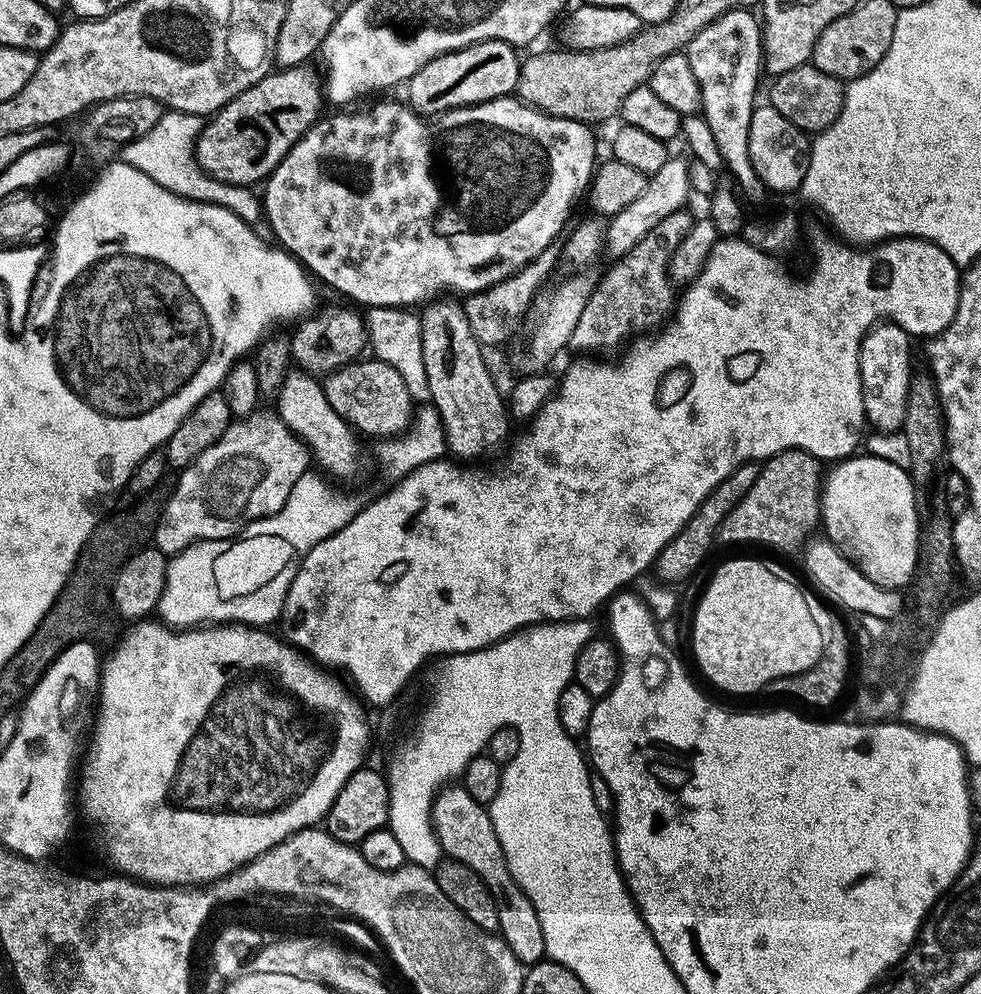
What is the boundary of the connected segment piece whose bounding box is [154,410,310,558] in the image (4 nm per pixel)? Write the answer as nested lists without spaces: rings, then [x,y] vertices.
[[[255,410],[249,416],[243,419],[237,419],[228,425],[228,429],[218,438],[213,445],[206,450],[202,450],[202,454],[198,454],[198,458],[193,464],[189,464],[187,468],[179,473],[180,481],[176,484],[176,489],[172,492],[172,497],[167,497],[164,510],[160,514],[160,521],[156,524],[154,533],[155,547],[159,548],[165,556],[171,558],[177,552],[181,552],[183,548],[188,548],[192,544],[198,544],[201,540],[230,540],[232,537],[240,533],[240,529],[245,528],[247,524],[251,524],[253,520],[261,520],[270,514],[274,514],[282,508],[286,502],[286,498],[290,498],[290,490],[294,490],[294,482],[298,482],[298,478],[302,478],[304,472],[310,468],[310,449],[307,444],[303,444],[297,436],[288,429],[275,411]]]

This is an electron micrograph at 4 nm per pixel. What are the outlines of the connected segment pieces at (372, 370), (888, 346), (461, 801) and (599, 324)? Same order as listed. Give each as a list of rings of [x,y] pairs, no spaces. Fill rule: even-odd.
[[[360,358],[342,365],[323,377],[326,402],[330,402],[330,406],[334,406],[334,414],[352,425],[357,433],[365,432],[375,438],[399,436],[412,423],[414,401],[402,380],[402,374],[394,370],[394,366],[375,358],[366,359]]]
[[[880,322],[865,334],[860,347],[860,381],[862,382],[864,419],[880,432],[899,433],[904,427],[908,387],[914,375],[911,342],[913,343],[909,332],[902,326]]]
[[[445,786],[437,792],[436,800],[432,804],[432,828],[440,843],[441,853],[447,859],[457,860],[470,866],[470,870],[474,870],[474,874],[478,874],[478,878],[482,878],[482,882],[490,890],[498,910],[499,935],[506,942],[506,946],[510,946],[514,958],[518,958],[518,962],[525,966],[537,964],[539,960],[545,959],[546,938],[542,938],[542,922],[538,922],[538,914],[534,910],[530,898],[526,898],[522,886],[518,886],[518,882],[510,874],[508,864],[502,854],[502,842],[498,842],[498,834],[494,834],[494,822],[488,815],[487,807],[474,802],[474,798],[470,798],[470,794],[466,794],[464,787]]]
[[[688,210],[666,214],[666,218],[662,218],[644,238],[617,259],[621,260],[612,265],[597,284],[591,285],[586,306],[578,317],[578,326],[574,326],[574,334],[570,334],[568,339],[568,348],[571,351],[576,351],[576,354],[604,354],[607,353],[604,352],[607,348],[619,349],[633,338],[659,329],[671,317],[678,292],[672,281],[668,279],[668,263],[674,250],[678,250],[678,242],[682,242],[682,238],[690,234],[693,219],[693,213],[688,213]]]

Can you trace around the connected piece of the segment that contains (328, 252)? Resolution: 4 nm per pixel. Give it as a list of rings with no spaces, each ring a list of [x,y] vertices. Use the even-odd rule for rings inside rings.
[[[509,94],[507,96],[500,96],[496,100],[487,100],[481,104],[465,104],[463,108],[449,108],[437,115],[435,118],[429,118],[420,115],[415,109],[411,108],[407,103],[403,101],[398,102],[396,100],[388,100],[385,104],[376,104],[373,108],[368,108],[365,112],[346,112],[350,110],[340,110],[337,116],[325,115],[320,118],[315,124],[312,124],[308,130],[306,130],[303,137],[300,140],[294,142],[293,148],[289,150],[284,158],[277,164],[277,168],[273,170],[272,175],[263,181],[262,188],[262,216],[268,224],[272,227],[272,232],[277,236],[279,247],[283,248],[286,252],[291,252],[305,269],[313,277],[321,276],[330,287],[336,292],[341,292],[344,296],[349,296],[351,303],[356,306],[361,306],[365,309],[374,307],[390,307],[390,308],[403,308],[407,309],[409,306],[423,306],[439,297],[443,288],[449,288],[449,293],[460,294],[456,292],[462,292],[461,294],[469,294],[478,291],[484,291],[488,287],[494,286],[498,282],[502,282],[503,279],[510,278],[520,268],[527,266],[527,264],[534,258],[538,257],[538,254],[542,253],[542,250],[546,249],[546,246],[550,246],[555,240],[561,239],[562,233],[565,231],[564,223],[568,220],[568,211],[576,204],[576,199],[580,195],[585,195],[586,189],[592,183],[592,177],[594,175],[594,169],[597,167],[598,159],[596,160],[596,140],[592,137],[592,132],[587,123],[583,120],[567,120],[566,118],[548,116],[544,112],[539,112],[534,107],[531,107],[521,102],[515,95]]]

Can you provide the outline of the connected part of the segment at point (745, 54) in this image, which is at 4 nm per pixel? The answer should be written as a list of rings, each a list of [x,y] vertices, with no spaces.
[[[732,8],[710,22],[688,43],[688,56],[694,78],[700,91],[700,109],[704,120],[714,134],[718,150],[726,168],[732,171],[734,179],[740,183],[739,191],[744,191],[743,199],[752,204],[760,204],[770,189],[754,170],[750,162],[750,118],[758,107],[756,83],[762,77],[762,24],[752,17],[747,8]]]

